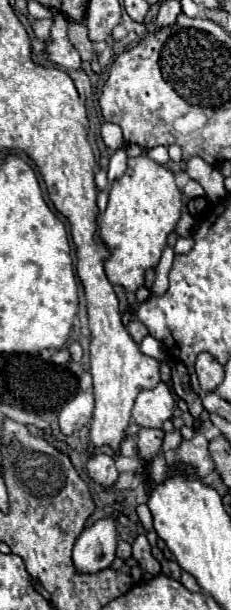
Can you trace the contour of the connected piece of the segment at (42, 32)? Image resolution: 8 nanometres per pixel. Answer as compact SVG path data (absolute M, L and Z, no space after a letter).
M44 18L44 20L36 20L34 24L32 24L32 30L34 30L34 34L36 34L36 38L38 40L46 40L48 36L50 36L50 20L48 18Z

